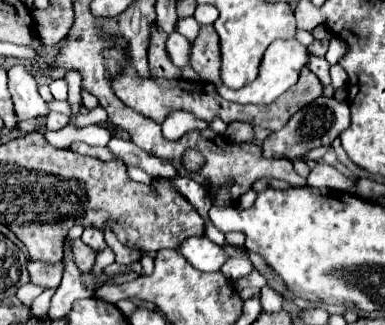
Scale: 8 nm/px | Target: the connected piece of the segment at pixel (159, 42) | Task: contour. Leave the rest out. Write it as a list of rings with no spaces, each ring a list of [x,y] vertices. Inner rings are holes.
[[[153,22],[151,38],[149,38],[149,72],[151,72],[151,78],[175,80],[181,76],[181,70],[175,70],[175,66],[171,66],[171,60],[167,58],[167,52],[165,52],[165,40],[167,40],[167,34]]]

